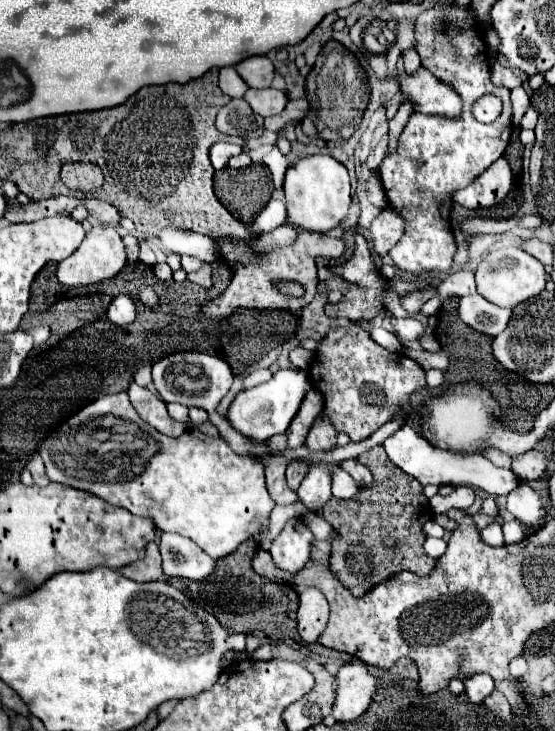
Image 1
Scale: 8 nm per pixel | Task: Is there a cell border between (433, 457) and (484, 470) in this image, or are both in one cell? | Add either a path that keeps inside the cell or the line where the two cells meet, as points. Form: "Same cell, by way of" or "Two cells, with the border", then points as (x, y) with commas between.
Same cell, by way of (458, 465)

